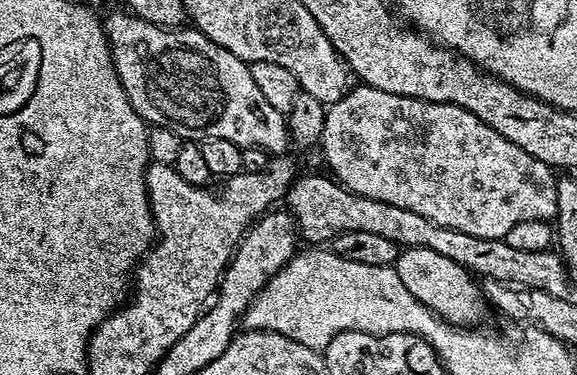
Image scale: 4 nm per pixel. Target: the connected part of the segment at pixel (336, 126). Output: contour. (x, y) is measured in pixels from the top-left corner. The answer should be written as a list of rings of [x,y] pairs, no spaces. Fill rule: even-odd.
[[[357,85],[348,94],[343,95],[338,102],[331,104],[326,110],[326,125],[322,129],[322,137],[318,144],[319,150],[324,150],[324,159],[328,162],[327,170],[331,172],[337,183],[345,191],[354,195],[370,197],[374,201],[386,201],[386,205],[398,205],[398,209],[410,209],[410,213],[418,213],[430,221],[443,227],[458,229],[462,233],[470,233],[470,237],[486,237],[487,239],[502,239],[514,225],[522,221],[555,220],[556,217],[556,181],[553,168],[546,166],[538,157],[530,157],[526,149],[518,149],[514,141],[506,141],[502,133],[490,129],[474,113],[462,109],[453,103],[425,103],[422,99],[402,97],[398,93],[382,93],[382,89]]]

